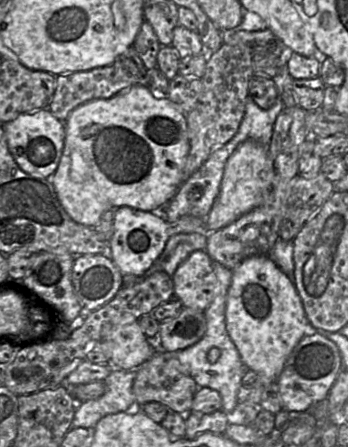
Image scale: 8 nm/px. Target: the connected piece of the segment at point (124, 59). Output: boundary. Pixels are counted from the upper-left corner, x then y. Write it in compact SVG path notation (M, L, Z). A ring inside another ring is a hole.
M129 47L109 66L56 76L56 87L48 110L64 122L71 111L83 103L94 99L108 99L131 86L148 84L147 69L136 50Z

